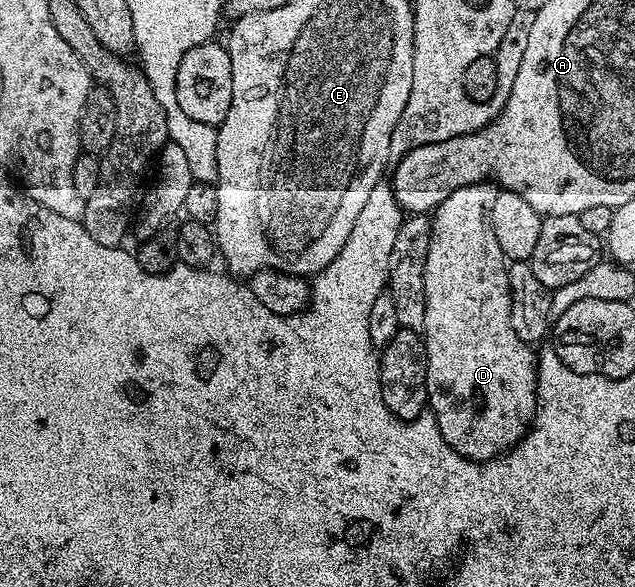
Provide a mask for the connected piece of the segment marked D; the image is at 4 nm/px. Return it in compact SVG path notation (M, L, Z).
M482 181L466 187L455 189L451 197L447 197L431 213L431 249L427 249L427 269L425 270L425 300L427 313L423 317L425 330L423 338L427 349L427 393L429 394L428 410L435 417L441 430L443 441L455 449L464 459L473 459L476 463L486 463L488 459L496 459L517 446L525 437L526 431L533 425L533 417L537 413L537 355L528 343L519 341L515 329L511 329L511 289L509 288L509 269L503 249L499 249L499 241L495 241L495 233L491 230L489 207L495 205L498 188L492 182Z

